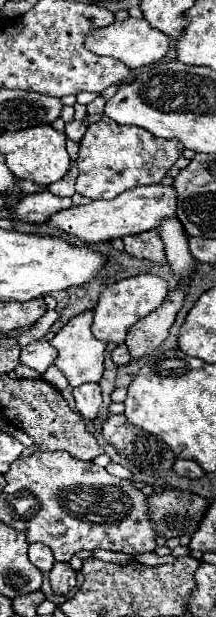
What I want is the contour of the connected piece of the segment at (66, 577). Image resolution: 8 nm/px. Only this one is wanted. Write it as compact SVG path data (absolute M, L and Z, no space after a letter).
M55 562L49 578L55 594L67 594L75 586L75 570L69 566L69 562Z

